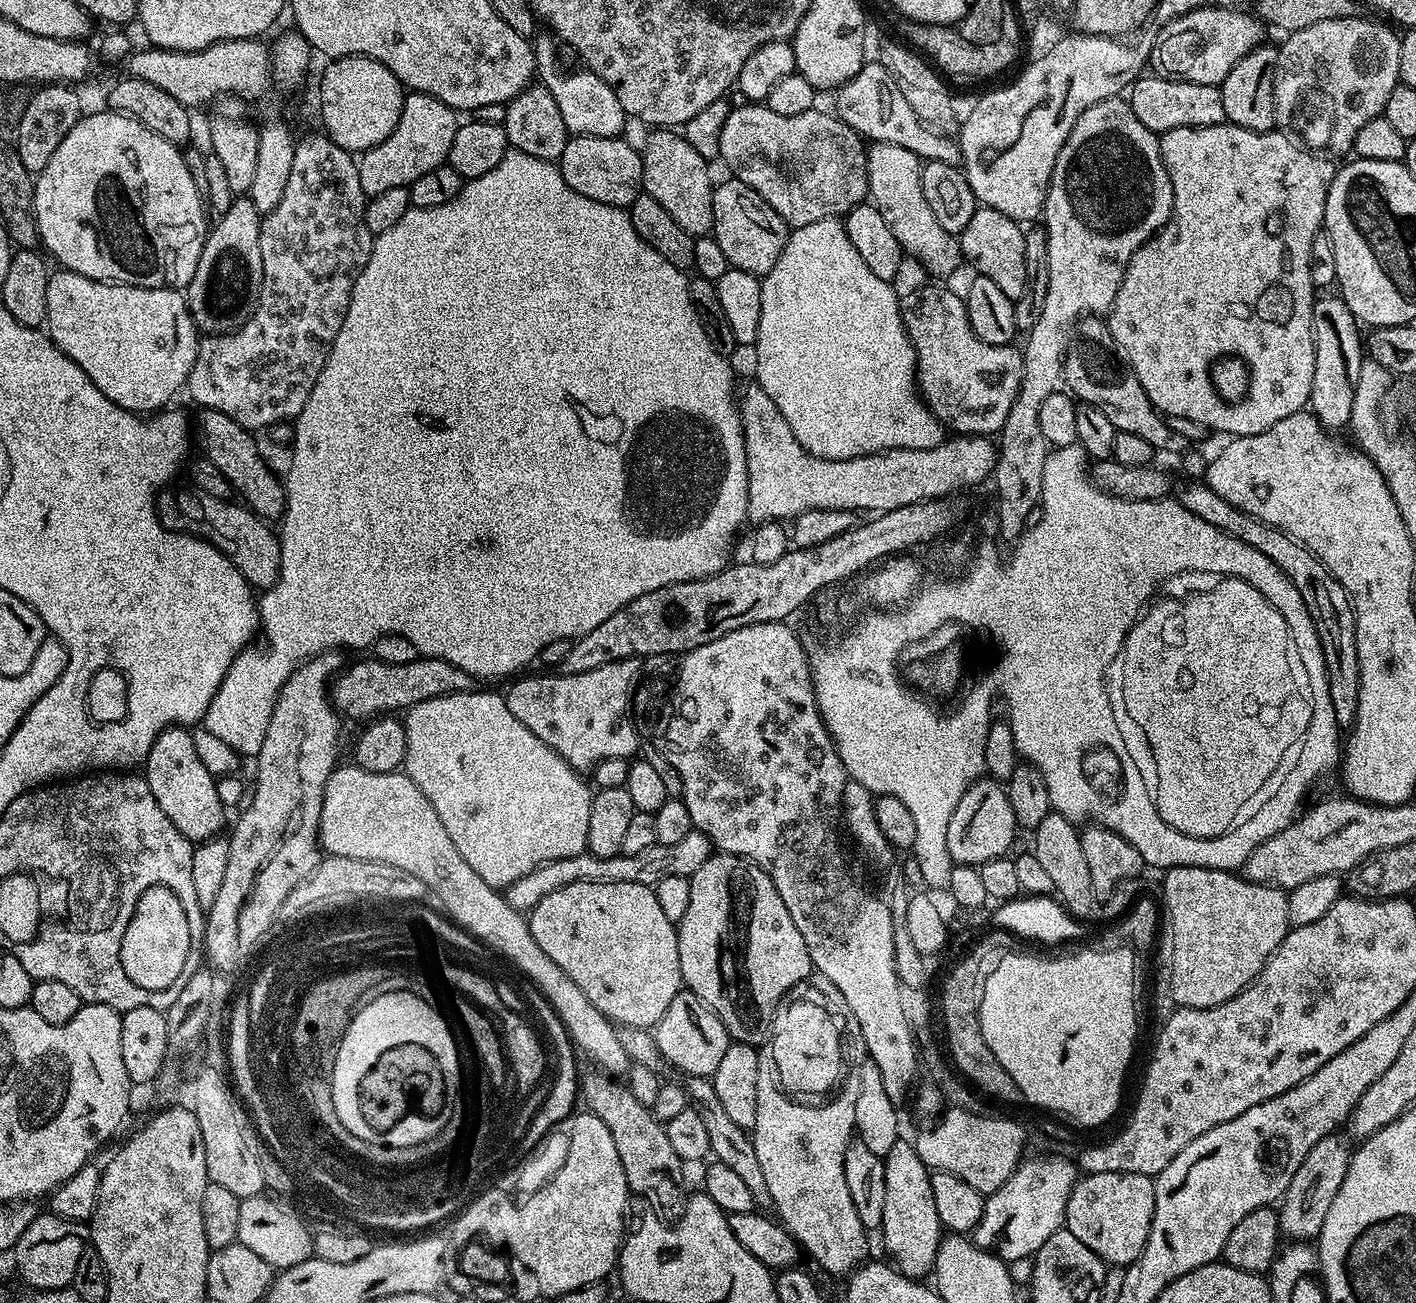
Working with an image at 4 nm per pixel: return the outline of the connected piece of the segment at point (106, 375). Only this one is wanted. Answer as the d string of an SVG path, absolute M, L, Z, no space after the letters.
M56 270L48 277L46 310L47 335L86 370L90 382L110 402L137 414L152 414L187 385L198 329L192 323L187 299L179 291L113 284Z

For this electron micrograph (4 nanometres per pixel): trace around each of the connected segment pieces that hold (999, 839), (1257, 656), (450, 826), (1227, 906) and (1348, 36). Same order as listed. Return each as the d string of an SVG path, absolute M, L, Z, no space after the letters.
M991 778L975 780L962 794L962 802L954 809L950 817L950 826L946 826L946 850L950 850L953 865L970 864L979 866L999 860L1009 855L1008 847L1018 833L1014 810L1010 810L1010 798L1007 791Z
M1235 575L1217 579L1214 583L1217 584L1210 585L1205 592L1196 592L1185 600L1157 599L1126 633L1128 646L1124 660L1124 696L1127 696L1128 708L1132 708L1132 716L1136 716L1136 720L1148 728L1148 736L1152 736L1152 748L1156 748L1156 761L1160 763L1160 812L1172 820L1174 830L1187 836L1201 836L1205 842L1230 831L1241 820L1258 814L1268 799L1285 786L1298 763L1296 747L1303 741L1306 726L1310 726L1310 718L1314 714L1294 671L1288 627L1282 614L1278 614L1278 610L1274 610L1274 606L1270 606L1270 602L1266 602L1266 598L1262 598L1254 586L1242 582Z
M480 691L426 698L426 702L407 709L402 716L406 730L402 768L414 786L426 794L434 814L442 818L450 842L470 862L470 870L492 888L504 890L540 864L586 851L594 792L581 773L510 714L508 701L501 693Z
M1178 866L1167 869L1164 876L1164 904L1162 900L1162 912L1166 917L1166 928L1172 931L1172 953L1168 956L1166 970L1170 974L1170 990L1177 1006L1181 1008L1217 1008L1219 1004L1224 1004L1230 998L1234 998L1243 988L1248 987L1257 974L1266 966L1266 962L1278 950L1278 946L1284 941L1284 936L1290 931L1287 918L1288 895L1282 888L1266 886L1265 884L1255 884L1245 880L1243 875L1232 870L1223 868L1199 868L1198 866Z
M1364 14L1350 18L1330 18L1330 22L1317 22L1314 26L1306 26L1306 30L1289 32L1283 37L1284 45L1279 45L1276 53L1274 74L1276 122L1281 129L1295 134L1312 150L1347 154L1353 151L1358 130L1371 119L1383 117L1384 107L1390 98L1390 90L1394 90L1394 86L1400 83L1398 74L1400 36L1395 27L1379 22L1384 23Z

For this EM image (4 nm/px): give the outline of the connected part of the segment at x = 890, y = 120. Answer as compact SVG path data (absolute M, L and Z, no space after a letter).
M866 62L845 84L835 89L836 108L835 115L843 124L848 124L865 141L877 144L897 144L906 146L921 161L941 160L947 164L959 165L961 163L960 145L952 136L941 136L926 127L910 110L910 102L898 90L898 82L879 62Z

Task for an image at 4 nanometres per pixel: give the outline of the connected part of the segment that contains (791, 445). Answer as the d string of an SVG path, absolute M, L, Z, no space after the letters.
M752 382L743 393L738 396L738 407L740 409L740 425L744 431L744 449L746 450L746 470L748 471L748 520L752 522L763 522L766 520L774 520L777 522L788 522L793 518L802 515L806 510L814 510L815 508L825 508L826 510L838 510L839 512L851 512L859 514L859 512L868 512L864 514L879 514L889 512L890 510L898 510L902 506L910 506L917 504L923 500L938 500L941 498L951 497L959 488L972 488L975 484L980 484L984 479L993 475L996 467L996 458L998 448L995 443L991 444L988 436L973 436L971 434L956 434L951 438L945 438L935 446L926 448L890 448L886 452L875 452L869 456L855 456L849 460L827 460L826 458L818 458L814 454L810 454L798 442L798 438L794 438L794 434L790 430L790 426L786 422L786 418L782 418L782 414L778 410L778 406L774 406L774 398L770 398L770 394L766 394L766 390L759 384Z

